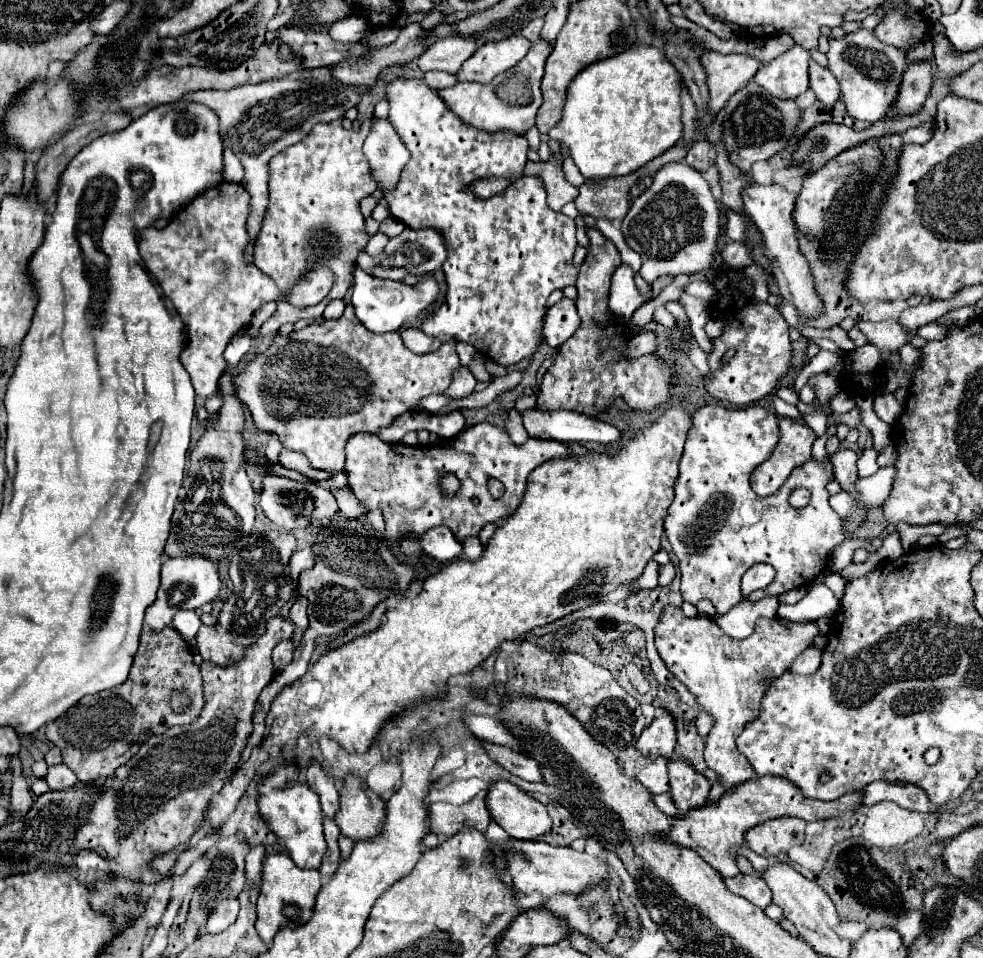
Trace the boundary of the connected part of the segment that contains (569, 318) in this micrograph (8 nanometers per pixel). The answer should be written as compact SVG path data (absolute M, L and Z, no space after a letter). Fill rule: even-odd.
M563 298L547 312L545 328L543 328L545 342L551 348L559 348L565 340L569 340L575 334L577 328L579 328L579 314L575 308L575 300Z

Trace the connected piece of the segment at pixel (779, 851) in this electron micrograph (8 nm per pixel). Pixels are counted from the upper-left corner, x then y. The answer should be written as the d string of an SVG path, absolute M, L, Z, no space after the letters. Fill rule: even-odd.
M791 816L767 820L765 824L751 828L745 836L745 842L755 854L779 860L785 860L789 848L803 844L803 840L805 840L805 822Z

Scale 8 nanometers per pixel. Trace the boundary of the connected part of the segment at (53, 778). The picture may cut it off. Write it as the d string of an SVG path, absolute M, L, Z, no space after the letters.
M65 764L49 766L49 772L47 772L45 780L49 782L51 790L65 790L65 788L71 788L71 786L75 786L79 782L77 776Z

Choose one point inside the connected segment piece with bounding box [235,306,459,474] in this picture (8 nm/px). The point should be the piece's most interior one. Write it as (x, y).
(316, 388)

